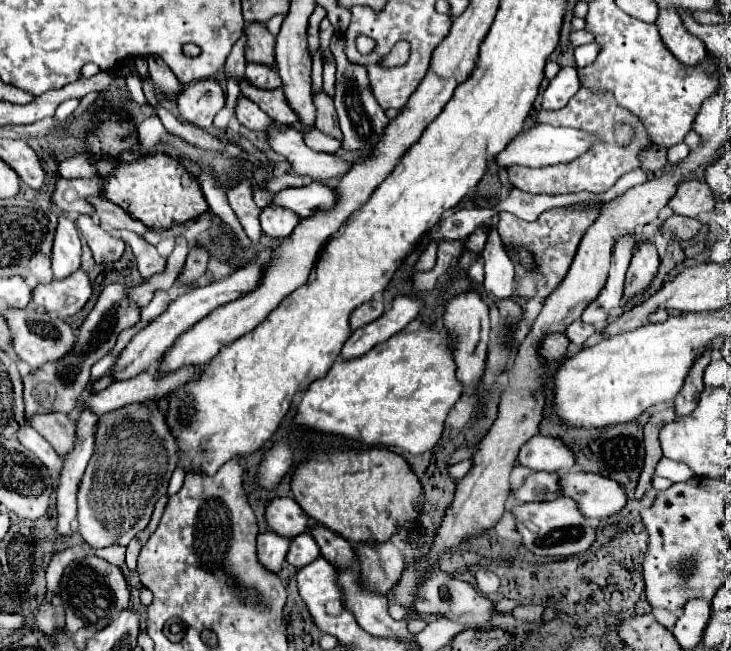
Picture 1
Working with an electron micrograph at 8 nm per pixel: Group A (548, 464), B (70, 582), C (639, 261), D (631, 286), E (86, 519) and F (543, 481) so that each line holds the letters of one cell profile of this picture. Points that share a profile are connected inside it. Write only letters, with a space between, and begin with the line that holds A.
A
B
C D
E
F

